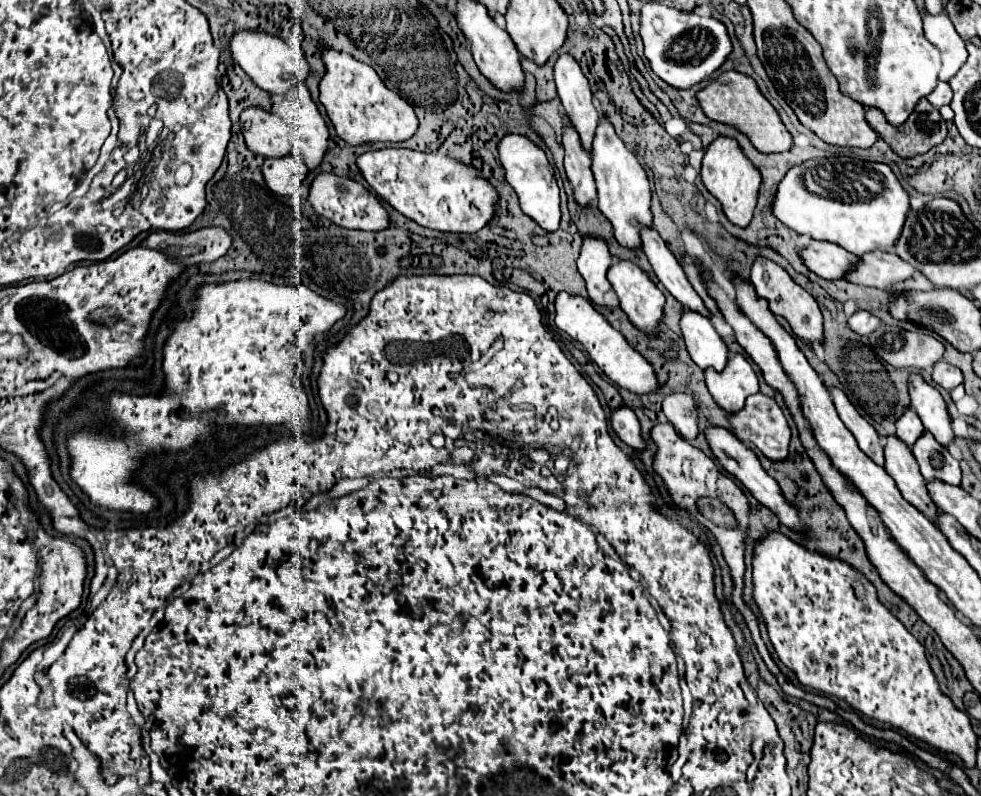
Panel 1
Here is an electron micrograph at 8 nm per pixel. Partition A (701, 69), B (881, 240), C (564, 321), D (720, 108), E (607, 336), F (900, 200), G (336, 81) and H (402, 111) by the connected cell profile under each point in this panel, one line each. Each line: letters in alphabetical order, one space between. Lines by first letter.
A
B F
C E
D
G H

